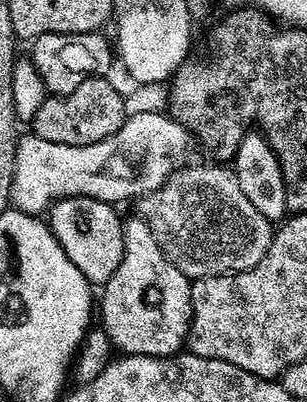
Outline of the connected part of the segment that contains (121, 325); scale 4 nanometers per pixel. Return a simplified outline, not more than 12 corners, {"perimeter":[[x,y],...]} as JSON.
{"perimeter":[[144,219],[102,284],[101,329],[123,355],[168,358],[191,328],[191,285]]}

